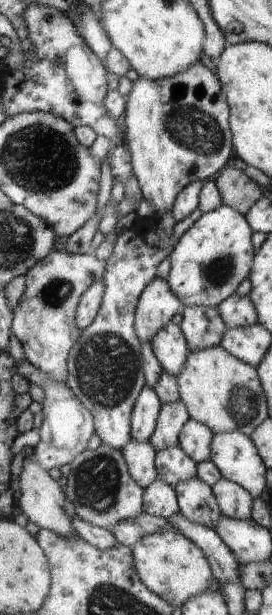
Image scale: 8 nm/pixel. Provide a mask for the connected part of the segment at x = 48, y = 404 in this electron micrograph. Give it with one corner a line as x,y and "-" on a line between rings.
25,360
17,364
16,370
32,384
40,386
45,394
42,407
44,417
39,430
40,440
34,447
31,461
38,464
46,472
51,468
70,464
77,454
88,448
88,441
95,434
92,413
72,394
66,383
56,384
56,382
52,382
41,368
35,367

